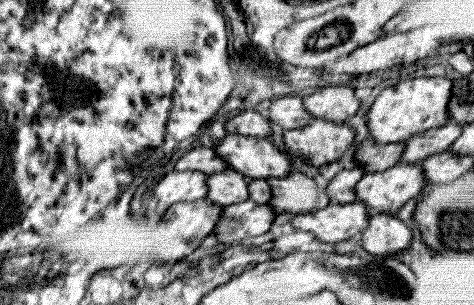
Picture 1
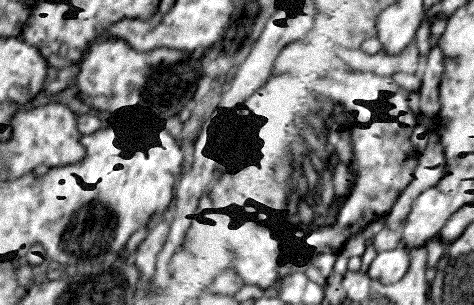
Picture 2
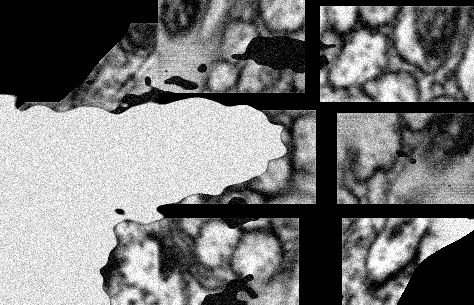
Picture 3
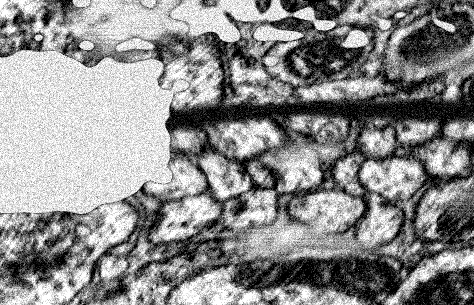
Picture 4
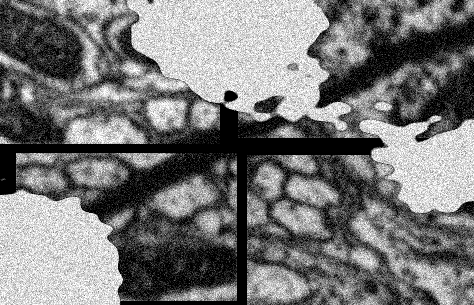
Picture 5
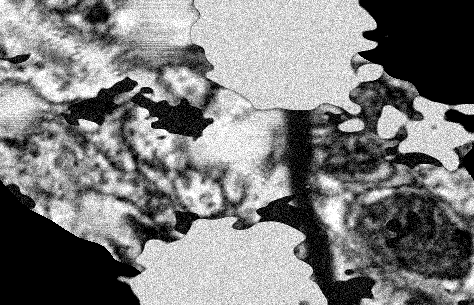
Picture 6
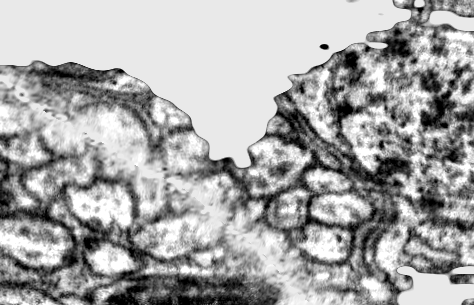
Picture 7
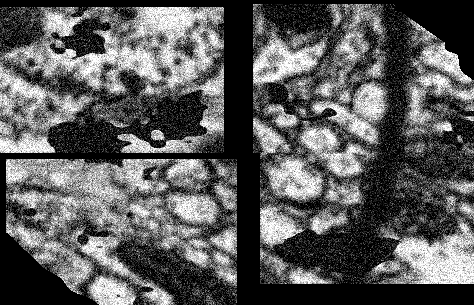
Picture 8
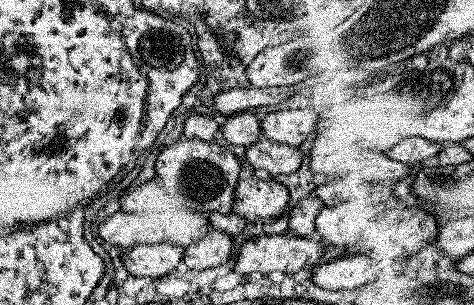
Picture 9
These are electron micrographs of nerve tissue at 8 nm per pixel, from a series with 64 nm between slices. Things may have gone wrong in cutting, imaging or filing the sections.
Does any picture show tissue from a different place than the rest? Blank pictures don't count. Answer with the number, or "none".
2

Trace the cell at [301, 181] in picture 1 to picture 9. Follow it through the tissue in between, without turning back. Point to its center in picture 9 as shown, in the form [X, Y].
[259, 202]

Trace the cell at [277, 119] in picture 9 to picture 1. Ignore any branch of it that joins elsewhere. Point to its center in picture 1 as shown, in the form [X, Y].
[332, 104]

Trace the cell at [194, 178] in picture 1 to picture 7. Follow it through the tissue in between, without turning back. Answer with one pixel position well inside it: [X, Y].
[348, 210]

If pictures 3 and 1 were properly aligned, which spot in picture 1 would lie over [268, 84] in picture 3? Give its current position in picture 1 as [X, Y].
[309, 163]

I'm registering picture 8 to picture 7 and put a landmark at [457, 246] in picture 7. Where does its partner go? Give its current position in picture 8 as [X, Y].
[13, 98]

